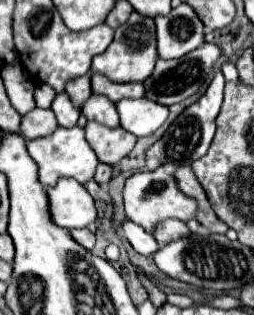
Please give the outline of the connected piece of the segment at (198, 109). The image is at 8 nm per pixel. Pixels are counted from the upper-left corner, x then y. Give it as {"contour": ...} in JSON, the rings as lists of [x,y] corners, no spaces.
{"contour":[[[219,71],[215,75],[215,79],[211,81],[209,89],[205,91],[205,95],[197,103],[187,107],[175,119],[175,123],[169,127],[169,131],[147,151],[147,157],[157,157],[161,163],[175,163],[175,165],[183,165],[183,163],[191,163],[195,159],[201,159],[201,155],[207,153],[207,149],[215,137],[215,119],[217,119],[219,109],[221,109],[223,87],[225,87],[225,79]]]}

